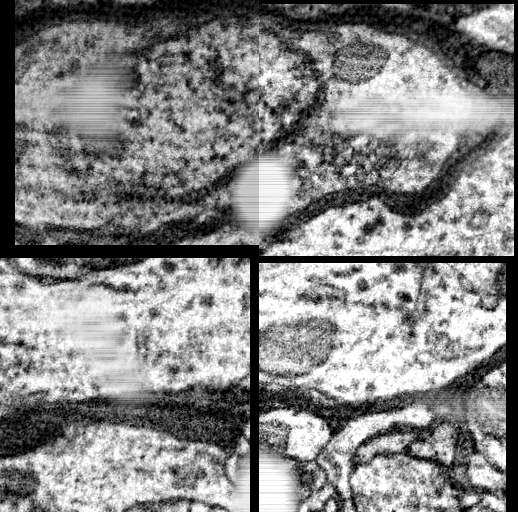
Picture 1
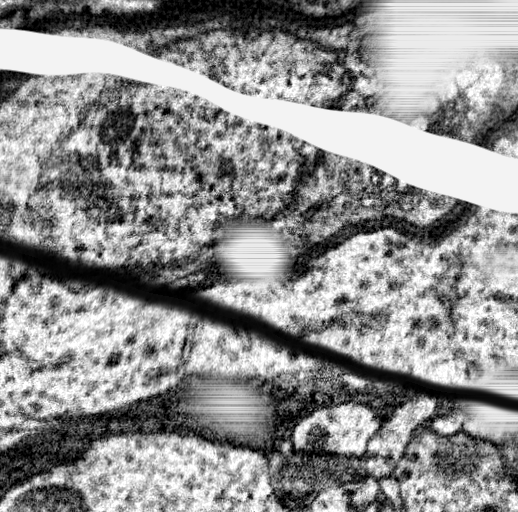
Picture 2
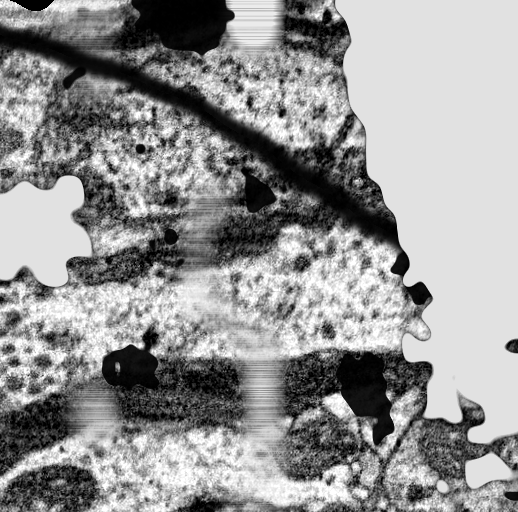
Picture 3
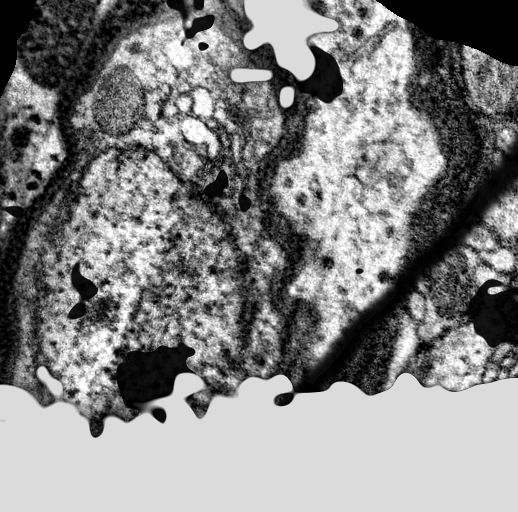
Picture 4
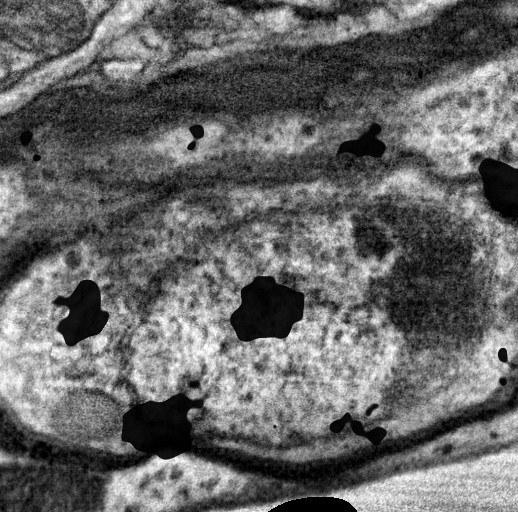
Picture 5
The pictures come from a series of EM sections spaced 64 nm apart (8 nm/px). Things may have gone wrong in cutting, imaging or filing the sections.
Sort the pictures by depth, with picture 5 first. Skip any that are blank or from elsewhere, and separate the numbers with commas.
5, 4, 3, 2, 1

